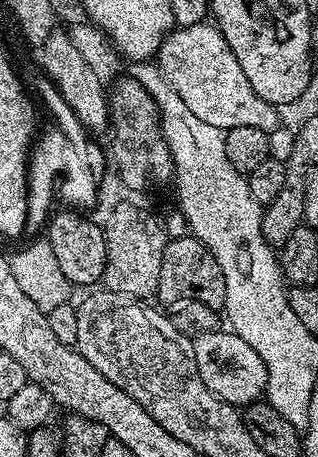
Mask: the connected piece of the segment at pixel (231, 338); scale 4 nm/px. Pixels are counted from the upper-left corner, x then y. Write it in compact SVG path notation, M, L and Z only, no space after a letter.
M222 328L215 332L199 334L193 338L195 348L195 364L199 368L199 376L203 376L203 384L219 400L238 408L244 408L256 402L265 394L265 385L269 383L269 373L255 348L247 344L239 335Z

